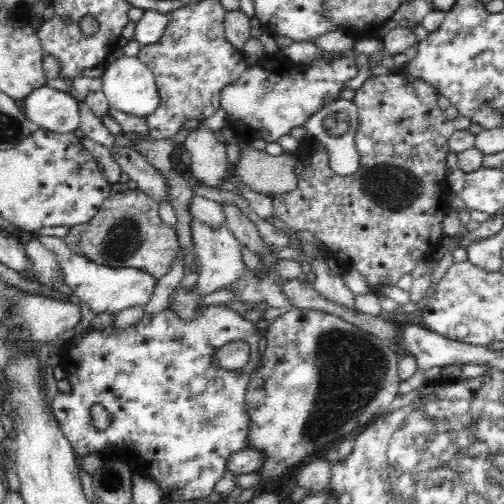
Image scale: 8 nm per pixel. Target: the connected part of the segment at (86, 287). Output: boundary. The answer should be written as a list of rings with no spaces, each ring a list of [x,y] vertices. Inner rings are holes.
[[[38,233],[29,235],[29,238],[40,241],[46,249],[51,250],[56,255],[60,263],[61,274],[63,274],[63,282],[70,286],[74,290],[73,294],[78,296],[84,304],[88,304],[88,308],[91,308],[96,314],[115,316],[121,310],[132,308],[132,306],[143,306],[144,308],[158,282],[158,279],[148,272],[137,268],[110,268],[96,264],[88,260],[88,257],[72,252],[66,241],[60,238],[41,236]]]

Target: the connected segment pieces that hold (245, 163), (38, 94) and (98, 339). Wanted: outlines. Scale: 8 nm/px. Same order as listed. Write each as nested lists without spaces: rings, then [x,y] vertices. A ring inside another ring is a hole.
[[[240,141],[240,158],[234,164],[234,174],[254,192],[286,194],[296,188],[294,167],[298,161],[293,153],[271,156],[266,150],[256,150],[251,141]]]
[[[42,86],[23,99],[22,115],[38,129],[72,134],[80,128],[79,101],[67,92]]]
[[[228,304],[207,306],[196,318],[191,321],[182,321],[174,311],[170,308],[165,309],[159,314],[150,315],[145,313],[142,320],[138,323],[124,329],[117,330],[107,327],[100,331],[84,331],[76,335],[72,341],[74,347],[61,355],[62,363],[60,366],[66,374],[66,381],[70,383],[69,393],[58,393],[52,400],[51,410],[56,423],[60,427],[60,434],[66,437],[74,456],[84,458],[89,454],[99,454],[99,456],[112,457],[113,459],[131,460],[133,466],[143,474],[150,477],[162,490],[163,497],[171,500],[196,500],[204,499],[214,490],[214,484],[226,474],[226,460],[232,452],[238,452],[242,448],[248,447],[248,428],[250,419],[248,418],[247,408],[245,407],[245,396],[247,393],[248,383],[252,378],[252,374],[260,366],[261,356],[258,355],[258,342],[260,342],[260,333],[258,327],[253,321],[245,319],[238,311],[230,308]],[[242,340],[250,347],[248,365],[244,370],[236,370],[236,372],[227,372],[223,370],[216,361],[216,351],[229,342]],[[96,404],[102,405],[110,416],[111,423],[106,430],[99,431],[92,424],[90,408]]]

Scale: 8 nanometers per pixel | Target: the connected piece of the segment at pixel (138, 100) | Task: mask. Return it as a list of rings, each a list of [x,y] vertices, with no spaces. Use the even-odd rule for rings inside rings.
[[[122,55],[104,67],[101,92],[106,96],[109,108],[116,108],[124,114],[148,117],[154,113],[159,104],[154,75],[138,57]]]

